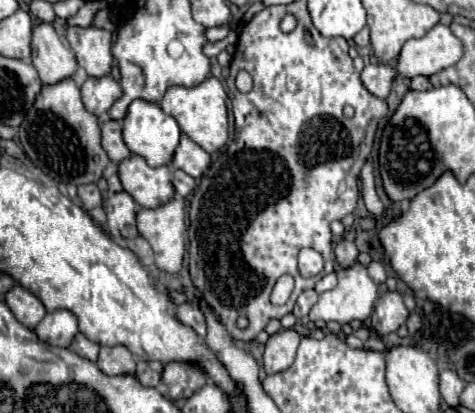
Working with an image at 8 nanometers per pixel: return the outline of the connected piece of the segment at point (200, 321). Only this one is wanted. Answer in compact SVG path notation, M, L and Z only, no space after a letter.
M180 303L176 307L176 317L192 327L200 337L206 337L206 319L204 319L204 313L200 311L200 307L196 307L194 303Z

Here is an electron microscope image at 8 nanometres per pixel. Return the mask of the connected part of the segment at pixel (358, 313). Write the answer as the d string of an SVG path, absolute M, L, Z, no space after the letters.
M354 263L348 269L340 269L336 275L338 275L338 285L332 291L320 293L318 303L310 309L310 321L338 321L342 325L354 319L366 321L374 311L374 301L378 297L376 283L368 277L366 267L360 263Z

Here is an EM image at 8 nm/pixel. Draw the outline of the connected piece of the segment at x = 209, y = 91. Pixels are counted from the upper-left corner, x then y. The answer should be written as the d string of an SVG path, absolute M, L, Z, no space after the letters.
M206 77L196 87L170 87L162 101L158 103L164 113L172 115L182 133L198 143L204 151L216 153L228 141L228 109L226 109L226 91L216 77Z

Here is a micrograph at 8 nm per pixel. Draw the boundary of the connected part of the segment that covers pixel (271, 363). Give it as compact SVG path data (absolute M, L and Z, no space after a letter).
M282 329L266 341L264 351L264 369L266 373L280 373L288 369L294 361L296 349L302 341L302 335L296 329Z

